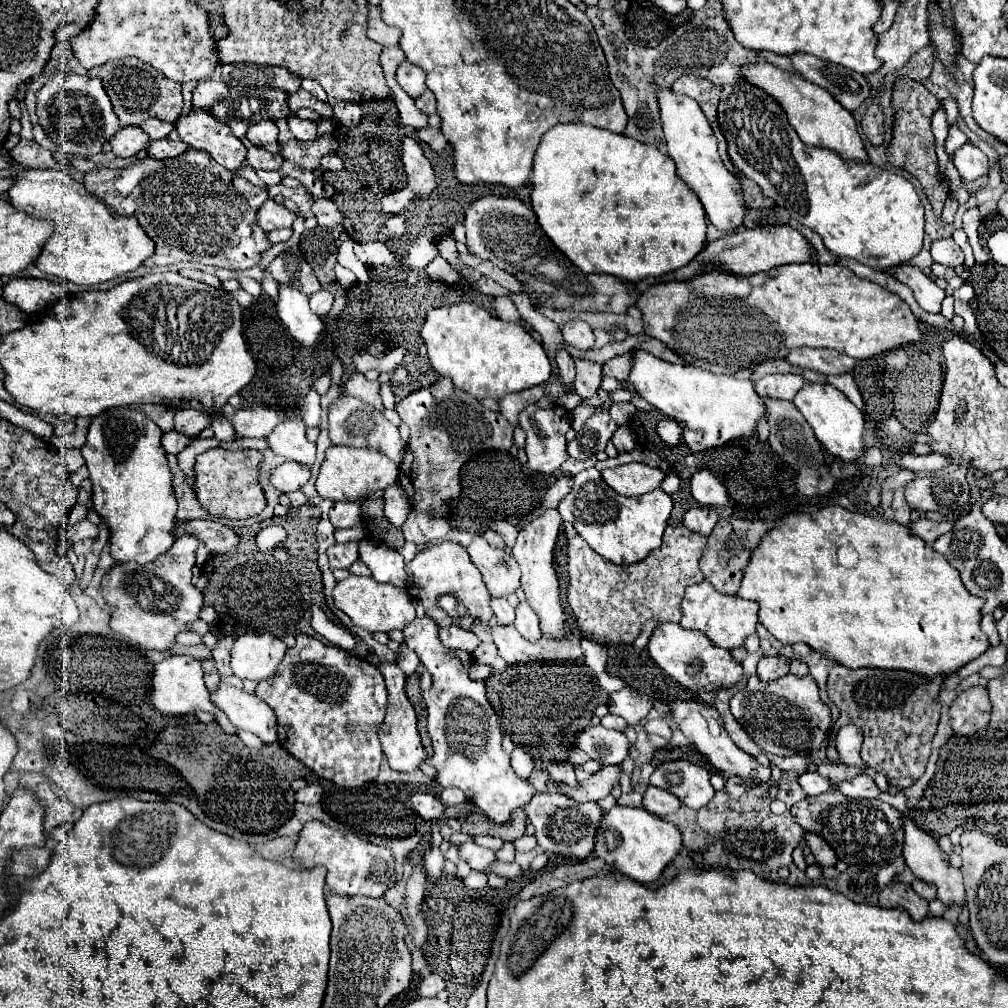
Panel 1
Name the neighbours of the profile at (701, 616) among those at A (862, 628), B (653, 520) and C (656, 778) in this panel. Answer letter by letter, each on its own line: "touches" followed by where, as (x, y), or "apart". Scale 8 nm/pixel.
A: touches (752, 601)
B: apart
C: apart

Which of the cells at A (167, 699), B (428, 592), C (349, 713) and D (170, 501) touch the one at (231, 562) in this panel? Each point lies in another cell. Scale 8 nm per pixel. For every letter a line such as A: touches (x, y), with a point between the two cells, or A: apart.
A: apart
B: apart
C: touches (304, 633)
D: apart

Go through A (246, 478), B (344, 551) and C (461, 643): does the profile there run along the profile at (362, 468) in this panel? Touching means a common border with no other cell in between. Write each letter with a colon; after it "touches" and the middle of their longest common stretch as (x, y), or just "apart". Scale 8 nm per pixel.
A: apart
B: apart
C: apart

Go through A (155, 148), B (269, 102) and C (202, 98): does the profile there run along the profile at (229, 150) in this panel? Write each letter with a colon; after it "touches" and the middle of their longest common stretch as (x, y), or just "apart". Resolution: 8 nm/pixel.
A: touches (185, 143)
B: touches (226, 123)
C: touches (201, 110)

